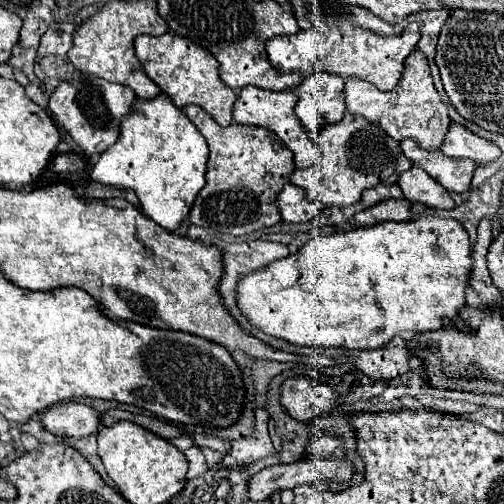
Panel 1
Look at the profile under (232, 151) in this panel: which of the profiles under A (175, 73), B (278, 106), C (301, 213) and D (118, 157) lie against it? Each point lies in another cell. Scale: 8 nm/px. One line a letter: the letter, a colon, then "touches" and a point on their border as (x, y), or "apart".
A: touches (207, 113)
B: touches (275, 133)
C: touches (276, 201)
D: touches (206, 161)

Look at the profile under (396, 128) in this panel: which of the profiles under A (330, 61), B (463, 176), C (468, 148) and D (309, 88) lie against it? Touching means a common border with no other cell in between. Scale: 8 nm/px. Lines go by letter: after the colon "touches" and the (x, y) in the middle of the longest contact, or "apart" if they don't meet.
A: touches (375, 85)
B: touches (419, 145)
C: touches (445, 135)
D: touches (344, 97)

